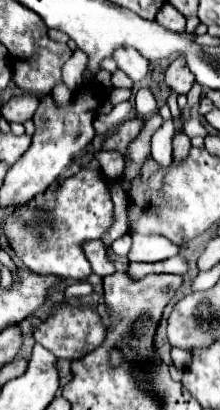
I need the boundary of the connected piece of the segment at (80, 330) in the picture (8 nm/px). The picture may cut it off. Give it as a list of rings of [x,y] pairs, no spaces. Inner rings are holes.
[[[58,305],[54,311],[54,317],[44,321],[34,331],[34,339],[60,359],[80,359],[82,355],[90,353],[96,345],[100,345],[104,335],[106,335],[106,327],[100,323],[100,317],[96,311],[80,309],[80,307],[66,307],[66,305]]]

